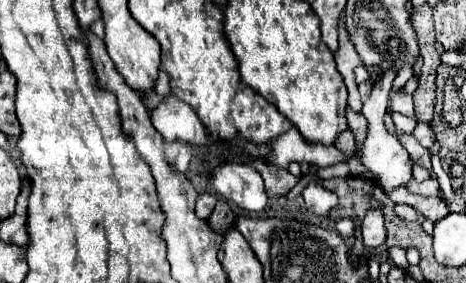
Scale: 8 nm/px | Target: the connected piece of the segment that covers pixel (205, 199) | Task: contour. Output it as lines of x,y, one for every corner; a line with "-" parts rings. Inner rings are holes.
202,193
196,201
196,215
202,217
202,219
208,219
214,211
214,203
216,203
216,197
210,195
210,193

